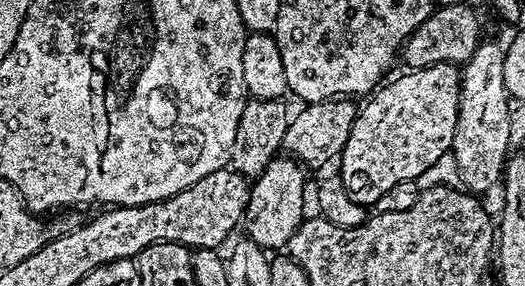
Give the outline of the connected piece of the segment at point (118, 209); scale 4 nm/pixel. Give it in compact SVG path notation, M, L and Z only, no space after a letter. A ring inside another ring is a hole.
M227 167L219 168L202 179L196 180L194 186L172 195L170 199L161 200L158 203L146 203L137 205L119 205L103 209L106 216L120 216L120 224L112 224L112 231L108 236L108 252L116 252L116 260L133 259L142 249L152 244L170 243L181 244L191 249L211 248L219 249L220 244L229 239L228 234L241 223L247 207L247 199L242 194L244 178L241 174L231 171Z

